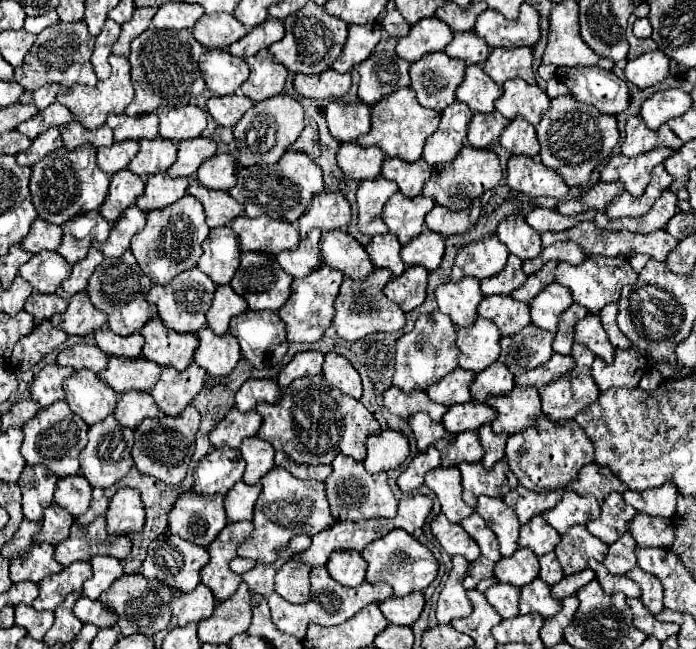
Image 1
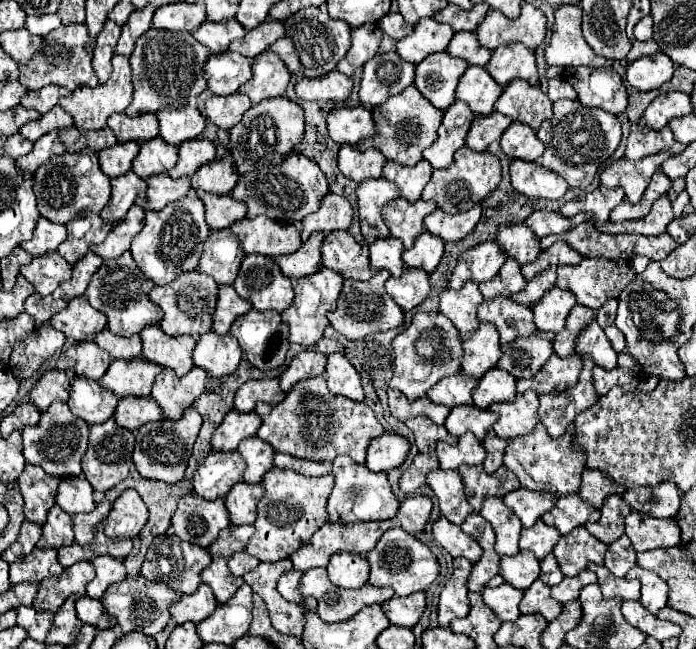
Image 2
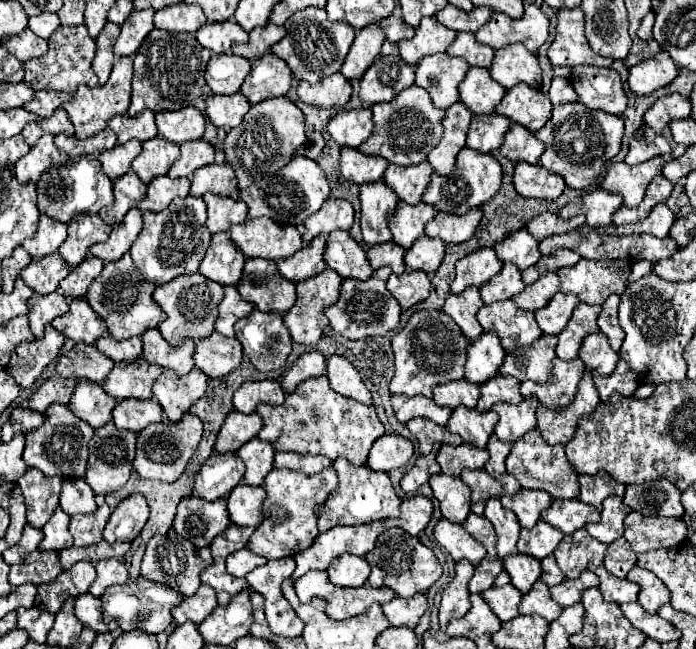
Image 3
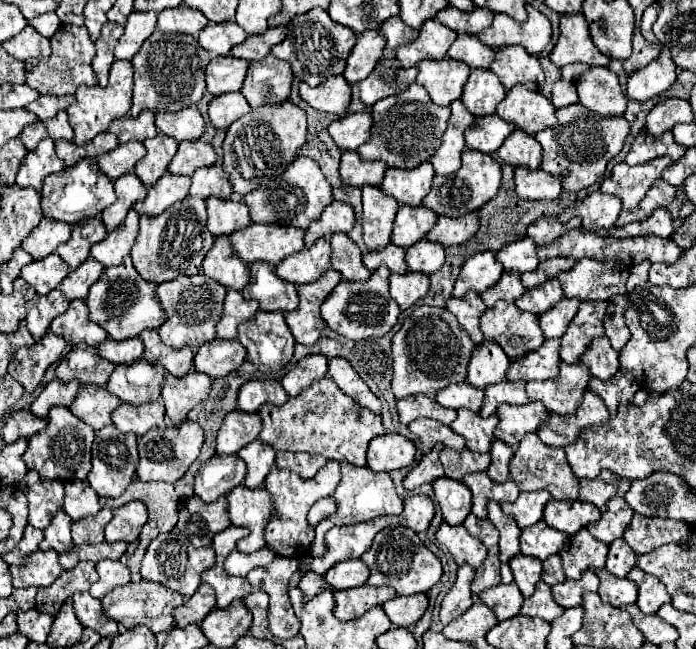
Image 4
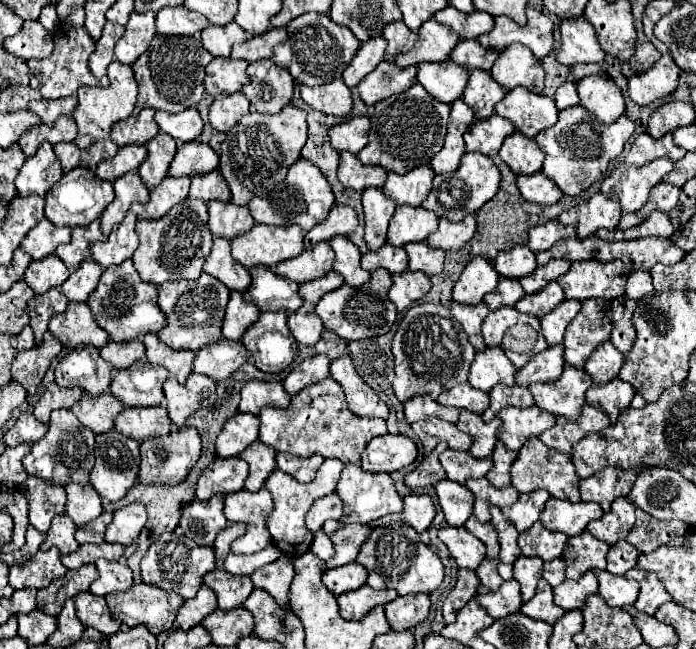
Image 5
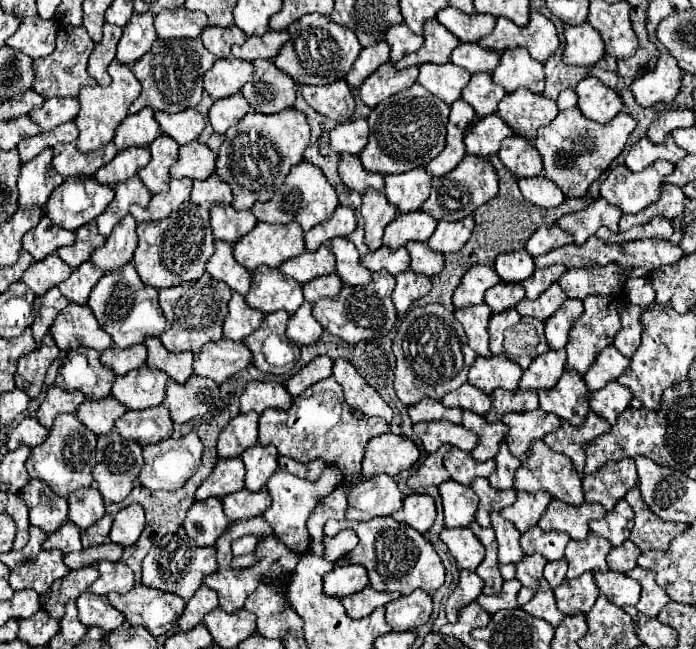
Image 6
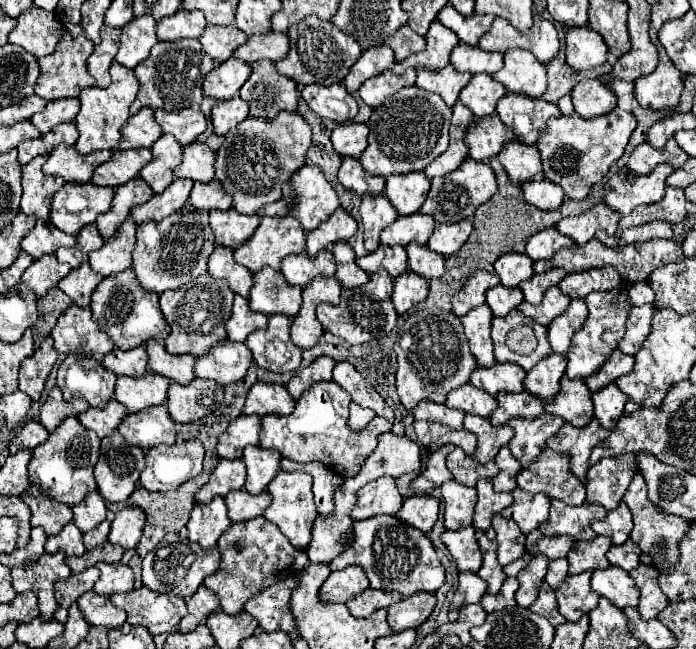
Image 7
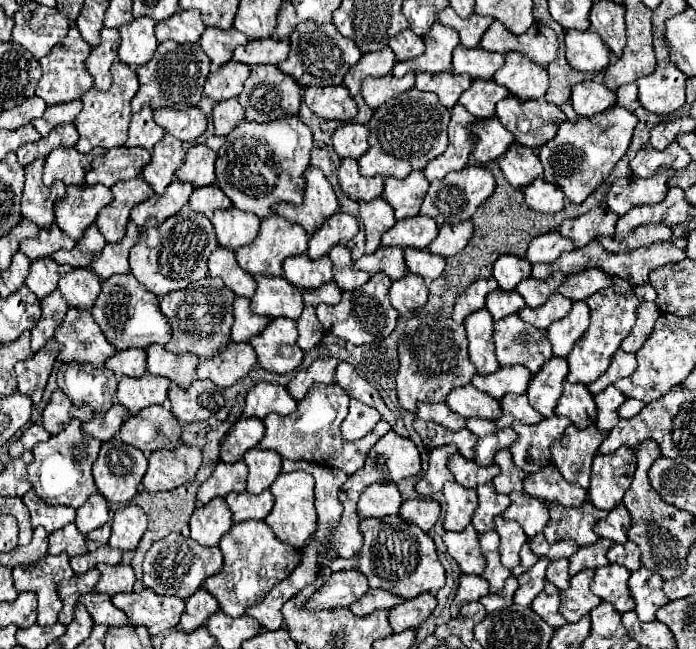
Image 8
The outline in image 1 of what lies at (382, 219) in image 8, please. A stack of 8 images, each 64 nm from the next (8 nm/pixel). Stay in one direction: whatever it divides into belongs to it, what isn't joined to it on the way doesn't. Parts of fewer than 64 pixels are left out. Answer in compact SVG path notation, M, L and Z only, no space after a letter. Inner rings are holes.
M382 176L376 180L362 180L358 186L358 228L362 234L376 236L386 234L388 226L382 222L380 212L390 196L398 192L396 184L384 180Z

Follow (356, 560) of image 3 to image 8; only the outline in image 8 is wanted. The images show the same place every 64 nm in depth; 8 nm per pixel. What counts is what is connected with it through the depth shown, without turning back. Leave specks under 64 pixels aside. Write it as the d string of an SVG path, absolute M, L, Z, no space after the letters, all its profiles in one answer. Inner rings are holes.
M342 570L332 576L306 600L306 610L330 610L350 606L368 592L368 580L362 572Z

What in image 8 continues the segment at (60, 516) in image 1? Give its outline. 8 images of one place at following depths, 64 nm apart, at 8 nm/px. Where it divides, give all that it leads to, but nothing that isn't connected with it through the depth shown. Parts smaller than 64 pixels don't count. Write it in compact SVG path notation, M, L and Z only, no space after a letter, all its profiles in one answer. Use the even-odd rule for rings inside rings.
M72 522L72 524L66 524L66 526L60 528L56 534L50 534L48 552L50 552L50 554L66 552L68 556L84 554L84 552L88 552L88 548L86 548L86 538L84 538L84 534L80 534L80 530L76 528L74 522Z

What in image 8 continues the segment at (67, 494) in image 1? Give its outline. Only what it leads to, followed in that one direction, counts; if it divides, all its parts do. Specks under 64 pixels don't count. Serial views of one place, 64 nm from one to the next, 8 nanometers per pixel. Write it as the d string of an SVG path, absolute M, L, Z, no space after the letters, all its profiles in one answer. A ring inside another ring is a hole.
M98 492L92 494L88 498L88 502L84 506L80 506L76 510L76 520L74 524L78 526L78 530L82 534L88 534L96 528L102 528L104 524L110 522L110 514L108 514L108 502L104 500L104 496L100 496Z

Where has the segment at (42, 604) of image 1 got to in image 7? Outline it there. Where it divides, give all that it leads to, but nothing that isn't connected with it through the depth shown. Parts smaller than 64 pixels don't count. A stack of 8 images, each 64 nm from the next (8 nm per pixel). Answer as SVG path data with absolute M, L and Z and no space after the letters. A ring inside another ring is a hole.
M92 566L92 568L86 568L82 574L72 574L70 578L56 582L56 600L60 602L60 608L56 610L54 618L58 622L64 624L68 620L68 606L72 602L76 602L78 596L92 590L98 576L100 576L100 570L96 566Z

